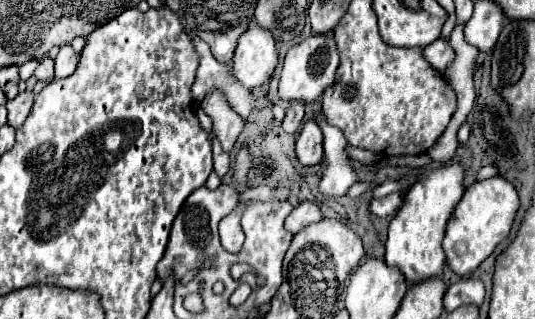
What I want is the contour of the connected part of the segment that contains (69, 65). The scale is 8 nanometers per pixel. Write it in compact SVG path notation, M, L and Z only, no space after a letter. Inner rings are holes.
M64 45L56 59L54 59L54 69L56 69L56 79L62 79L62 77L70 77L74 71L76 71L76 65L78 65L78 55L74 53L74 49L70 45Z

